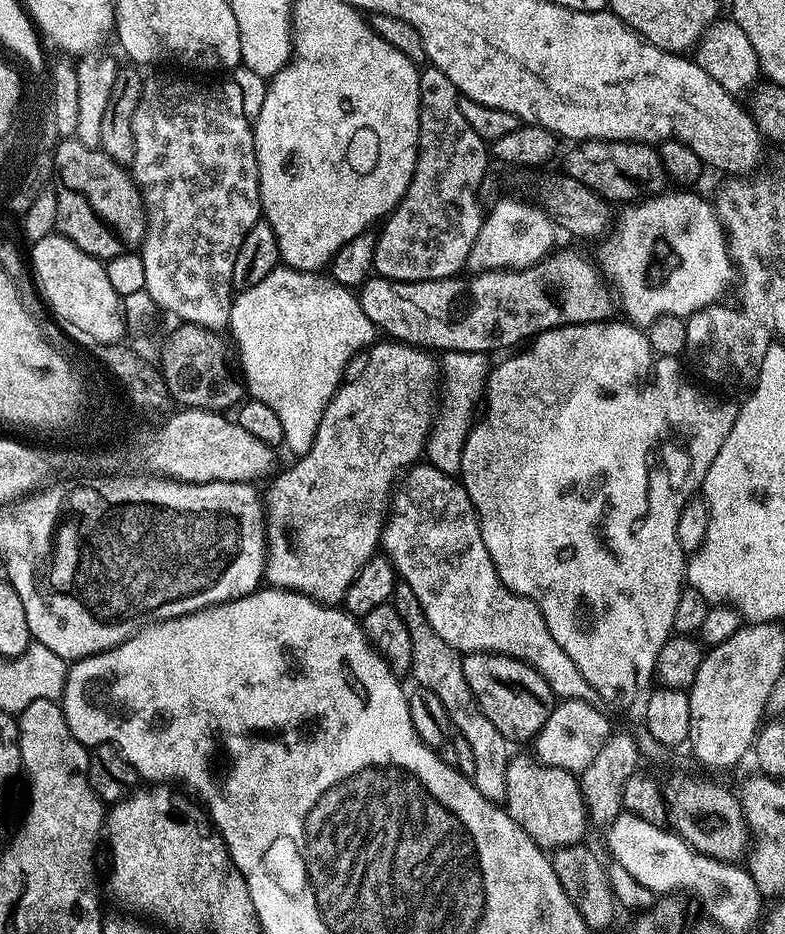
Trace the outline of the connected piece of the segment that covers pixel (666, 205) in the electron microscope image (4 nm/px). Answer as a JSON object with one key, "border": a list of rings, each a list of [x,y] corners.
{"border":[[[672,190],[676,192],[664,192],[661,196],[649,195],[647,198],[637,199],[635,202],[629,203],[620,212],[620,217],[615,217],[614,223],[611,225],[610,231],[603,237],[604,245],[600,248],[600,260],[598,259],[598,267],[606,277],[607,283],[614,289],[615,295],[618,297],[618,304],[624,307],[623,315],[626,317],[627,323],[637,326],[646,326],[650,322],[654,322],[654,318],[658,318],[662,314],[674,314],[675,316],[689,317],[693,312],[700,312],[703,308],[709,308],[711,304],[717,303],[721,299],[720,296],[728,288],[728,279],[733,279],[734,266],[731,257],[728,255],[728,242],[724,235],[723,228],[720,227],[720,220],[716,216],[716,209],[711,203],[708,204],[700,196],[695,196],[692,190]]]}

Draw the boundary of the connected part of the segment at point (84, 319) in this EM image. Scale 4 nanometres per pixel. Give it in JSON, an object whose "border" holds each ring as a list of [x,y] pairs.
{"border":[[[59,234],[37,240],[31,248],[31,275],[49,313],[61,325],[67,326],[73,333],[81,332],[82,335],[89,336],[96,346],[125,339],[122,297],[114,294],[101,261]]]}

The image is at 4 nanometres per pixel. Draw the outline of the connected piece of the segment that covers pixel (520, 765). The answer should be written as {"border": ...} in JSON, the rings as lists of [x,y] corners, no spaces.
{"border":[[[513,755],[512,761],[508,763],[506,770],[506,810],[526,834],[545,850],[565,848],[571,844],[581,843],[585,839],[584,831],[590,828],[588,811],[584,809],[584,799],[580,793],[580,781],[573,773],[555,768],[549,764],[543,764],[535,755],[519,756]]]}

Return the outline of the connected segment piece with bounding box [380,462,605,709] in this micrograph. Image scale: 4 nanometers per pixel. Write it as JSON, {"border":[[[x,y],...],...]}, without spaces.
{"border":[[[417,462],[407,469],[390,497],[390,511],[384,522],[384,531],[380,533],[380,543],[383,555],[391,560],[397,577],[408,584],[410,590],[414,590],[414,598],[418,598],[426,614],[426,622],[430,622],[434,631],[446,638],[446,642],[450,642],[457,652],[501,652],[504,656],[512,656],[542,674],[553,697],[581,700],[599,709],[605,707],[602,694],[598,694],[598,690],[582,678],[582,670],[574,666],[570,654],[554,642],[554,634],[550,634],[550,626],[546,626],[540,607],[530,598],[510,591],[498,578],[490,550],[486,550],[486,542],[482,542],[476,508],[470,502],[463,483],[455,475],[443,473],[429,462]]]}

